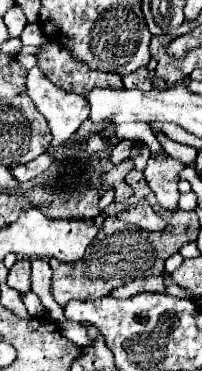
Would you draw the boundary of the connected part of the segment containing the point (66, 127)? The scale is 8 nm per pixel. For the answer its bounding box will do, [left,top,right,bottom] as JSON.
[27,66,89,152]

